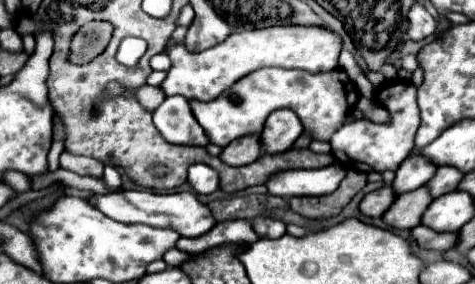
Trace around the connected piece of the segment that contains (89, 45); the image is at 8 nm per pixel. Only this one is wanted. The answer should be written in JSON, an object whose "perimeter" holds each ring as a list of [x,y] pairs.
{"perimeter":[[[90,21],[72,35],[70,41],[70,63],[86,65],[100,55],[112,37],[112,25],[106,21]]]}

